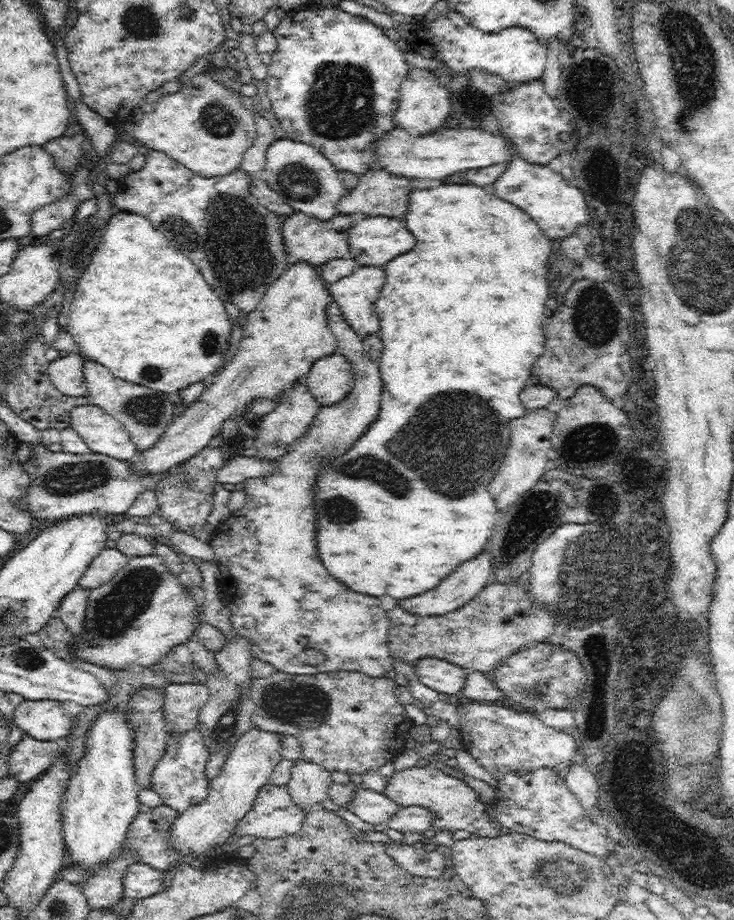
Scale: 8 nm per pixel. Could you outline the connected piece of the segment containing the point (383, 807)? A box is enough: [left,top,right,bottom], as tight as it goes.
[350,788,399,824]

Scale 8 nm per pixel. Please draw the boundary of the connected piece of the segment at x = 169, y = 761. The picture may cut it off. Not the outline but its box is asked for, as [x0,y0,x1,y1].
[150,723,211,815]

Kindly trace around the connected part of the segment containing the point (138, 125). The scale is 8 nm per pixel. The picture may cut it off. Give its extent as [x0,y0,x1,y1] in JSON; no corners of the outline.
[121,73,256,177]

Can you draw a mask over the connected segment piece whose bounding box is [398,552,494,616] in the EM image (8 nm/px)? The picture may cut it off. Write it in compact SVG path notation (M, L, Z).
M480 552L480 556L474 556L474 560L466 560L464 564L460 564L460 568L456 568L456 572L452 572L450 576L446 576L438 588L424 592L420 596L411 596L407 599L399 600L399 605L404 607L408 612L418 616L440 616L457 608L464 606L470 602L486 585L491 581L492 570L492 554L488 552Z

